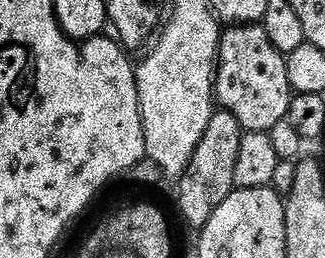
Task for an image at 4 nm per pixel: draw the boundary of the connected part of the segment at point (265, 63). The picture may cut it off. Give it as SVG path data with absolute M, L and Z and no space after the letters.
M230 27L221 34L218 42L218 59L214 91L219 106L240 122L243 130L251 133L269 133L276 123L287 120L292 90L284 54L272 47L272 39L260 27Z

